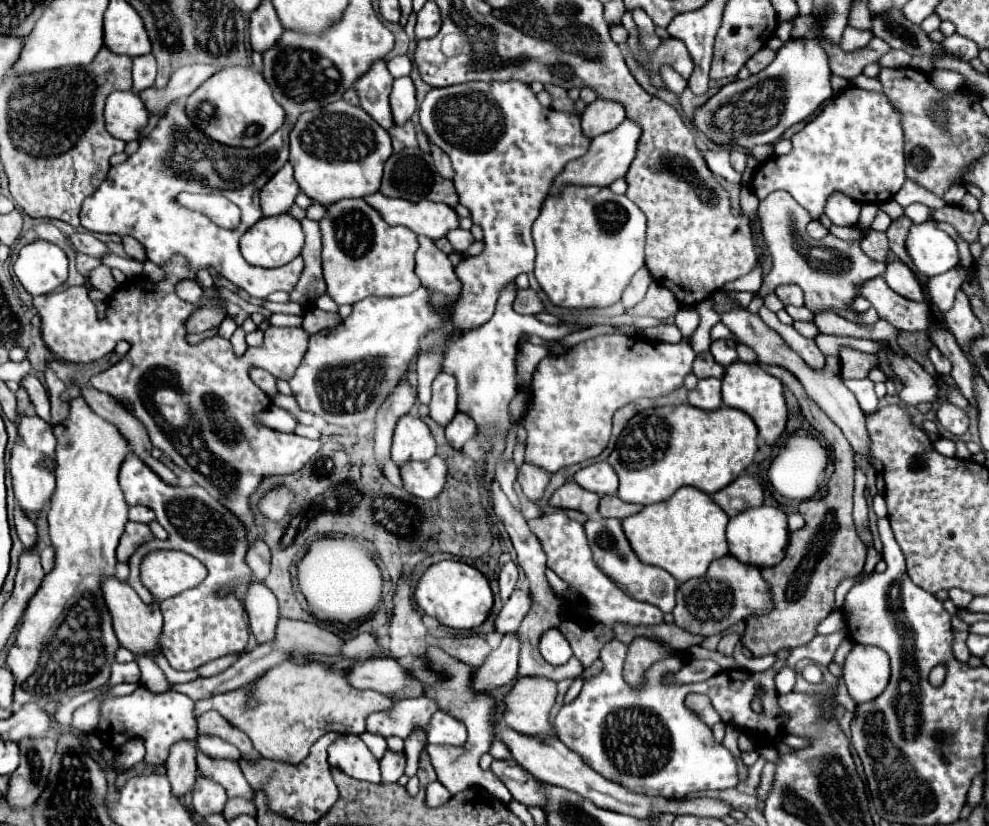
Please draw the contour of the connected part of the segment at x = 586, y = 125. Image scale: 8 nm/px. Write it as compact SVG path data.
M596 99L594 103L586 105L586 109L582 113L582 131L594 139L594 137L618 127L624 119L626 119L626 111L620 103Z

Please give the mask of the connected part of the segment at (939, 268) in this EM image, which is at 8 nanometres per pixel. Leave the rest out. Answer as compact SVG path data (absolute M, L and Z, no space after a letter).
M928 217L922 225L912 225L906 249L918 271L928 277L946 273L960 263L956 243L948 233L936 227L934 217Z

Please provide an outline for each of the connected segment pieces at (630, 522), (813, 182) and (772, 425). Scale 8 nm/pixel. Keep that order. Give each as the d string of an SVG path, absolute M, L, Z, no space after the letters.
M682 487L668 501L648 505L640 513L626 517L622 527L642 563L658 565L672 573L678 583L684 583L692 577L702 577L714 559L728 555L728 521L728 515L710 501L708 493Z
M846 87L828 99L824 109L792 137L792 151L788 155L772 157L756 167L752 189L758 199L784 189L818 219L826 199L836 191L850 195L858 203L882 205L898 193L904 181L902 115L880 91Z
M734 361L732 365L728 365L726 375L722 379L722 399L728 407L742 409L744 413L748 413L754 419L754 423L758 427L758 435L768 445L774 445L776 439L782 435L782 431L786 427L786 421L788 421L784 387L776 377L766 373L758 363Z

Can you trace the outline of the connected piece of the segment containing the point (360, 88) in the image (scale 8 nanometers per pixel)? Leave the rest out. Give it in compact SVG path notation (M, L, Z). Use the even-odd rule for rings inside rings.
M382 59L382 61L374 61L374 65L370 65L370 69L362 77L358 77L358 81L354 81L352 85L358 93L360 107L386 129L394 125L390 103L388 103L392 81L394 79L386 69L386 61Z

